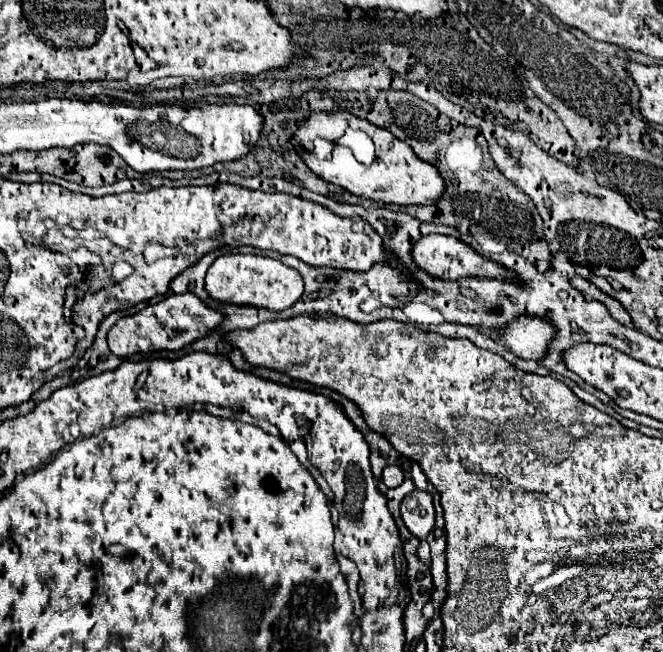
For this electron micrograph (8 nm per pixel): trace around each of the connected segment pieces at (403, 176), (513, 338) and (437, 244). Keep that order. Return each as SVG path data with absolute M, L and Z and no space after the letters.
M303 128L299 130L297 136L295 134L291 136L291 144L295 146L303 162L311 168L311 172L317 172L317 176L321 176L325 182L341 186L355 196L363 196L363 198L371 198L371 200L379 200L387 204L411 206L411 204L433 204L433 200L437 200L437 196L441 196L441 192L445 190L445 184L441 182L437 168L419 160L411 152L411 148L397 138L381 150L383 154L377 154L371 166L355 160L353 152L347 146L341 146L337 142L333 144L333 156L329 160L317 160L307 148L303 148Z
M521 316L521 320L513 320L509 328L495 332L493 338L499 344L511 348L515 356L539 362L543 360L553 334L555 328L553 324L549 324L549 320L537 320L535 316Z
M425 236L415 250L419 268L429 274L441 274L441 278L457 278L467 272L485 272L487 276L505 276L499 264L489 264L483 256L471 250L467 244L453 236Z

